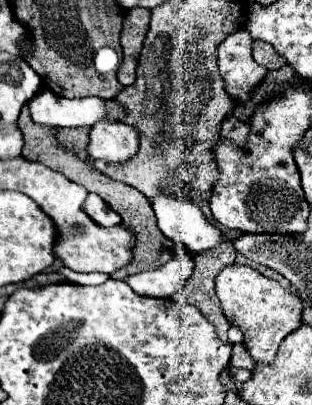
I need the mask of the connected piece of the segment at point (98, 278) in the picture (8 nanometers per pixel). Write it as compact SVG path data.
M61 267L57 273L63 275L69 283L77 283L77 285L101 285L109 279L109 275L105 273L79 273L79 271L71 271L69 267Z

